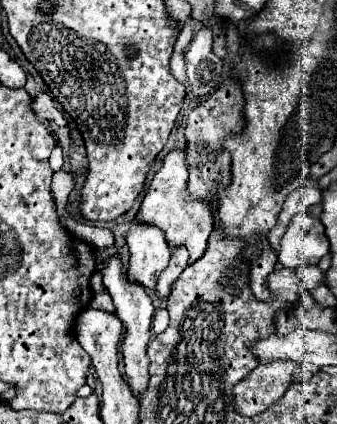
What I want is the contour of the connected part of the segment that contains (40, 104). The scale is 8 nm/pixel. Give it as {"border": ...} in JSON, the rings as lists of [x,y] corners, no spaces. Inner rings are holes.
{"border":[[[42,92],[42,94],[38,94],[38,96],[34,98],[32,108],[34,108],[34,112],[36,112],[40,118],[44,118],[44,120],[52,120],[52,122],[56,122],[58,126],[68,126],[68,122],[64,120],[62,112],[56,108],[54,100],[52,100],[46,92]]]}

